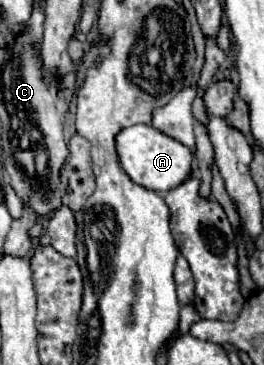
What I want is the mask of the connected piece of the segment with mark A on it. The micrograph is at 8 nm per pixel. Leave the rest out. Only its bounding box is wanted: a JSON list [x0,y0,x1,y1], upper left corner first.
[115,124,193,192]

